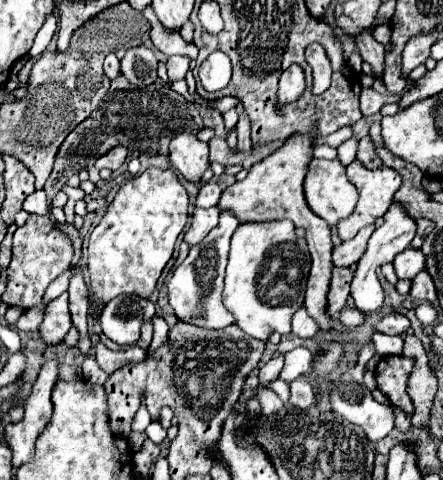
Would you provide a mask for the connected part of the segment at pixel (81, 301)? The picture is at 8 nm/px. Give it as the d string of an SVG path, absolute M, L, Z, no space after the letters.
M74 268L74 274L70 278L70 288L68 288L68 296L70 296L70 316L72 316L72 324L78 328L80 340L78 340L78 350L86 356L90 350L90 336L86 330L86 318L88 318L88 288L84 284L82 274Z

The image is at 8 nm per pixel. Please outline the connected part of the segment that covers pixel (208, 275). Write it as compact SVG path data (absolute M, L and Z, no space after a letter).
M228 212L220 214L218 226L196 246L190 248L186 260L174 270L168 282L168 298L174 310L174 316L180 322L188 322L200 328L226 328L234 322L234 316L222 304L222 286L224 286L224 268L230 248L230 236L238 228L238 220L228 216Z

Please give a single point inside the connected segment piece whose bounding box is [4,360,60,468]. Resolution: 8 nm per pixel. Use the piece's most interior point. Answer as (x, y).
(20, 437)

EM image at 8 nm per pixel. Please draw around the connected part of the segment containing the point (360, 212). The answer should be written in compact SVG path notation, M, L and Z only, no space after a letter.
M354 160L346 168L346 176L358 188L358 204L346 220L338 222L340 240L350 240L360 228L374 224L376 218L384 216L392 204L392 196L400 188L400 174L392 172L388 166L368 170Z

